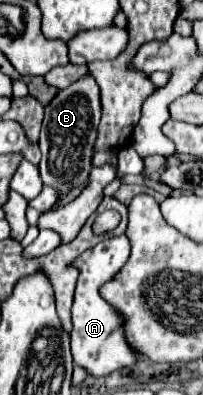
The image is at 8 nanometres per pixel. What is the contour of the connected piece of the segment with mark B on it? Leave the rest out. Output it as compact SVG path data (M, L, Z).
M84 75L74 81L70 87L56 93L56 97L46 105L42 133L40 133L40 177L46 185L56 187L60 197L64 197L70 187L80 185L88 179L92 169L92 155L94 155L94 141L96 129L100 123L100 89L94 77Z

